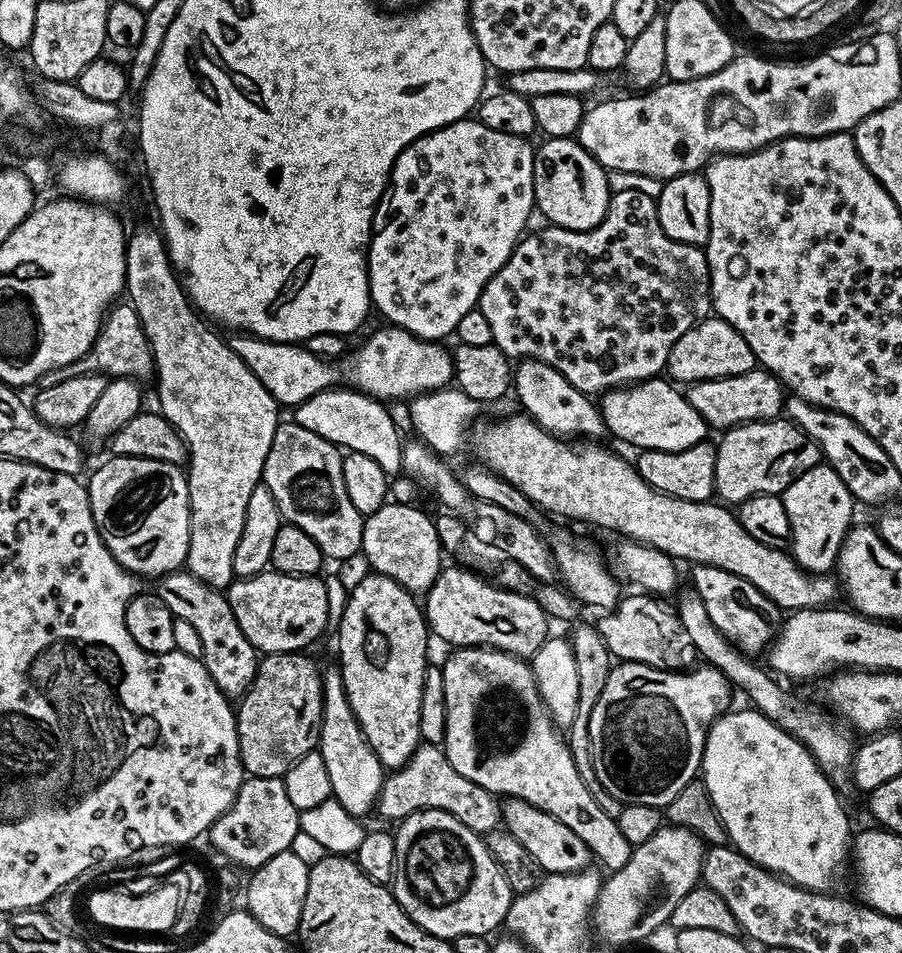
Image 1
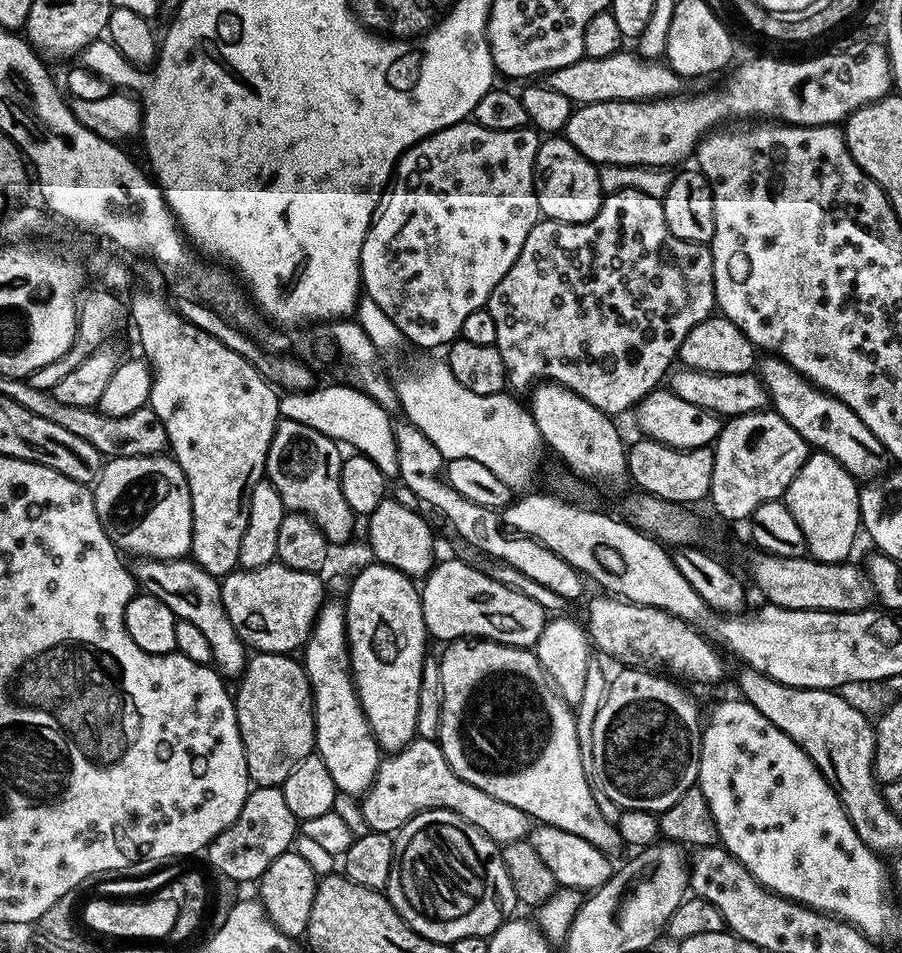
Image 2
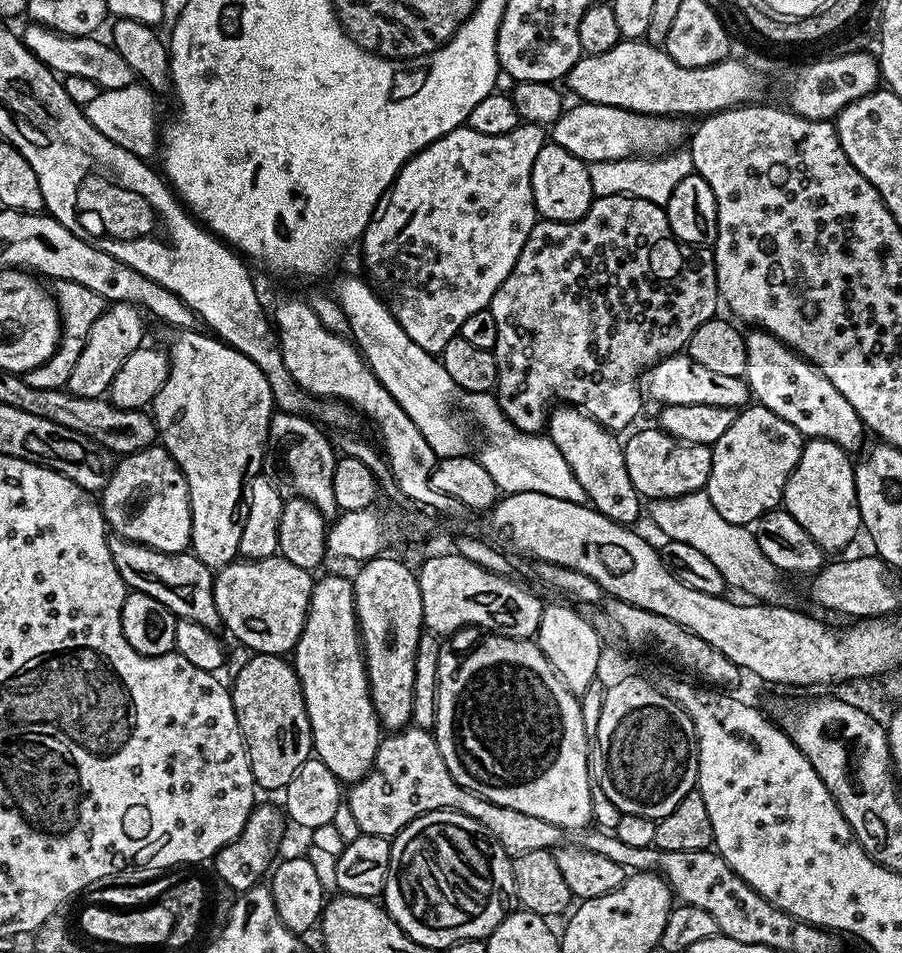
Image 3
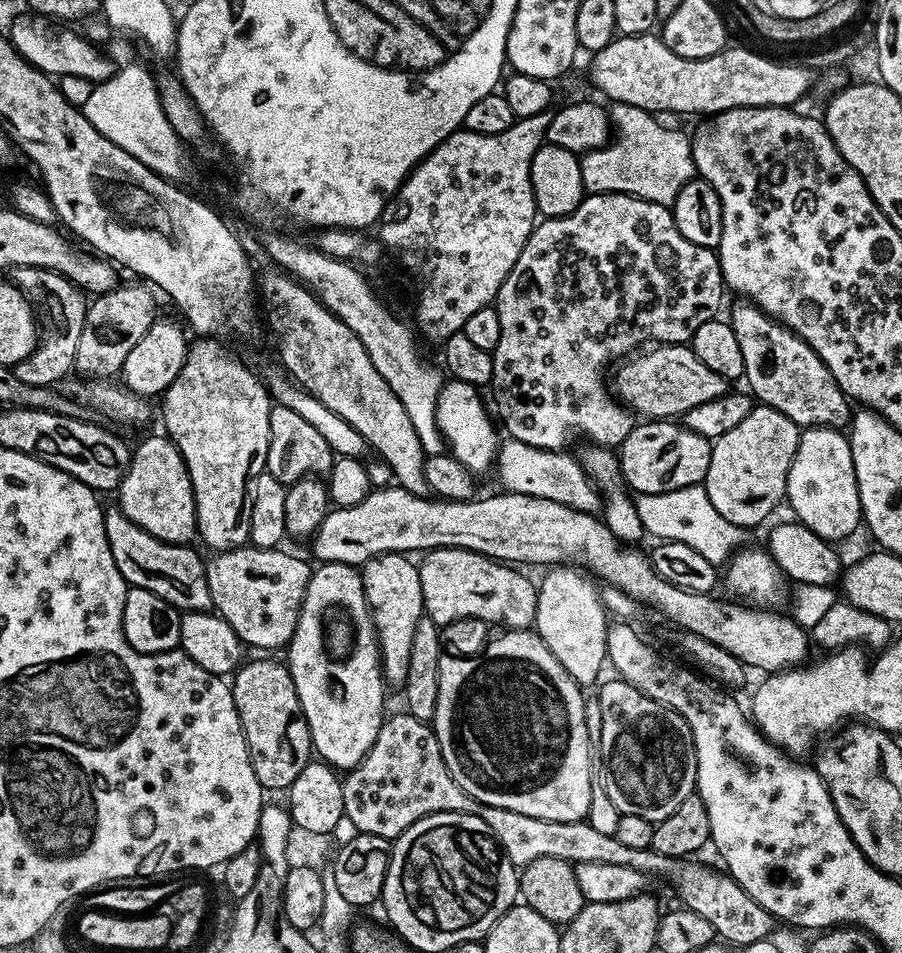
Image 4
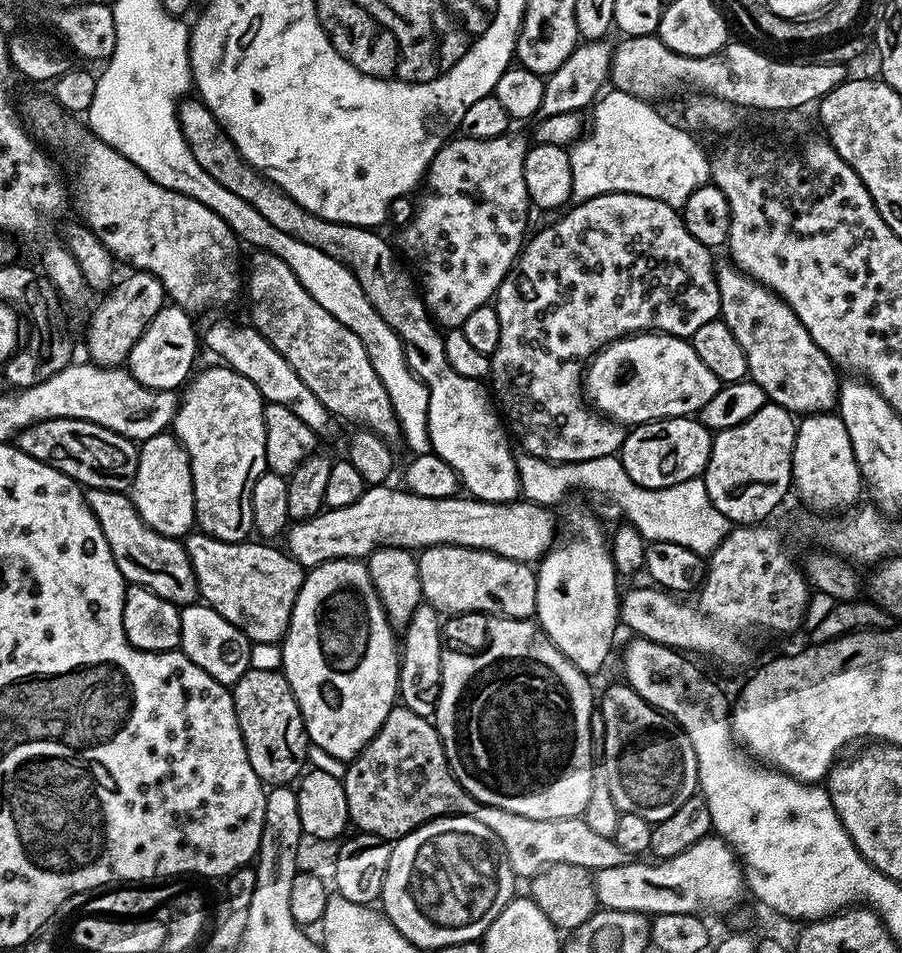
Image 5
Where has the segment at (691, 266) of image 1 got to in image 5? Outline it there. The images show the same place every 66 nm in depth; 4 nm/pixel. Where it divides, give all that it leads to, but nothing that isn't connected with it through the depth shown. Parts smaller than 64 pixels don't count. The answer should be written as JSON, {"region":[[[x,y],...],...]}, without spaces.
{"region":[[[611,192],[602,194],[598,198],[573,203],[564,214],[561,220],[554,221],[549,228],[542,229],[533,240],[531,237],[525,243],[516,263],[508,272],[507,278],[502,281],[500,289],[496,291],[494,307],[500,323],[500,337],[498,346],[492,351],[490,357],[492,361],[490,392],[498,405],[498,411],[507,431],[511,433],[519,447],[520,444],[524,447],[523,451],[527,455],[558,464],[573,464],[617,455],[624,444],[626,435],[625,429],[615,420],[609,420],[608,417],[600,415],[590,407],[584,395],[584,370],[588,361],[607,344],[613,344],[616,340],[637,332],[664,332],[668,336],[690,338],[694,330],[698,330],[698,326],[706,326],[706,322],[717,319],[721,313],[716,270],[714,259],[712,260],[713,253],[706,246],[702,246],[702,242],[698,242],[698,238],[694,238],[690,230],[686,230],[683,215],[677,209],[666,206],[666,202],[658,202],[658,198],[646,198],[642,194]]]}

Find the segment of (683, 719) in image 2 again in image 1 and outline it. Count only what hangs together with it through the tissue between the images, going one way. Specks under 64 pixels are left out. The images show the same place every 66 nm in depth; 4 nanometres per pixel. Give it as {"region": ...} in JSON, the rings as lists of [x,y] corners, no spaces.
{"region":[[[625,660],[617,663],[610,670],[610,674],[606,678],[606,686],[602,686],[602,694],[598,698],[598,702],[594,706],[594,710],[590,714],[590,726],[586,730],[586,736],[592,743],[592,772],[596,775],[596,780],[613,796],[616,800],[621,800],[621,805],[627,806],[630,804],[641,804],[642,806],[650,806],[661,810],[667,809],[670,802],[680,800],[683,797],[684,787],[691,782],[692,779],[697,779],[698,773],[701,771],[704,763],[704,743],[708,737],[708,728],[717,720],[719,716],[724,715],[729,711],[734,689],[729,684],[728,679],[718,669],[711,666],[696,666],[691,670],[681,670],[678,672],[667,672],[666,670],[658,670],[651,668],[645,664],[638,662],[630,662]]]}

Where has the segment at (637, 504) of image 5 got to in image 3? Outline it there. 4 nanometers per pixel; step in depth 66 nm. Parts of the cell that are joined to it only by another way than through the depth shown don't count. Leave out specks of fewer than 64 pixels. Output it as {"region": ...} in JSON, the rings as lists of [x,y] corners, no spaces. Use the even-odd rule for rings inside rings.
{"region":[[[474,392],[467,400],[468,408],[472,411],[472,424],[480,431],[480,440],[484,443],[476,452],[477,460],[489,471],[501,493],[550,494],[550,498],[566,498],[566,502],[585,503],[581,483],[549,435],[523,432],[515,428],[506,414],[502,414],[500,404],[492,392]],[[707,491],[691,492],[685,496],[675,496],[672,500],[651,501],[652,520],[661,532],[661,537],[686,542],[694,546],[701,554],[706,554],[714,566],[722,574],[725,585],[745,588],[749,597],[760,602],[776,602],[782,597],[781,590],[776,586],[778,570],[762,554],[751,527],[726,522],[718,510],[714,510],[714,502],[710,502]]]}

